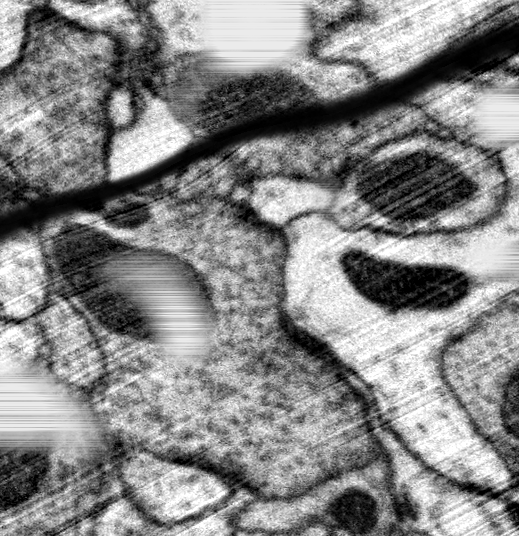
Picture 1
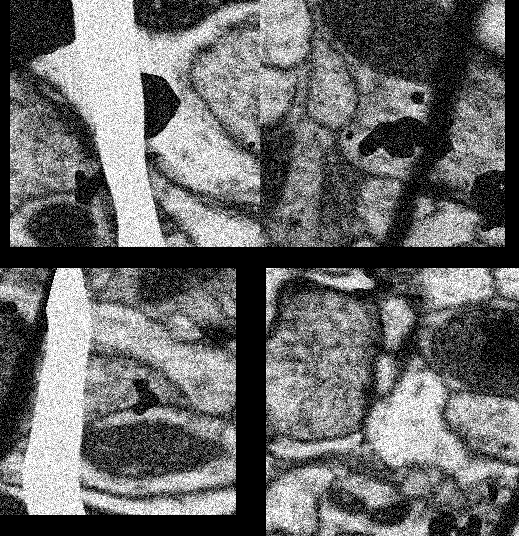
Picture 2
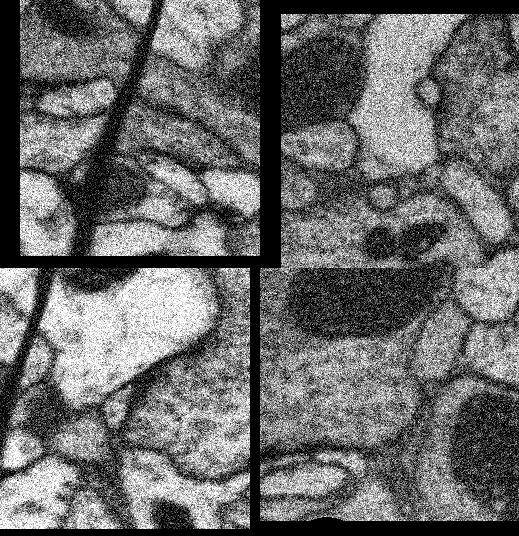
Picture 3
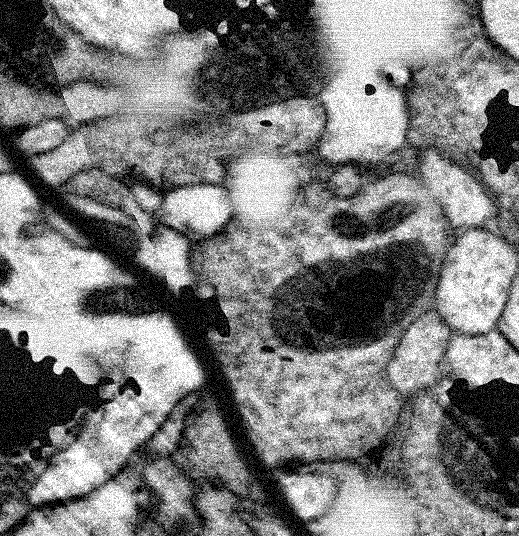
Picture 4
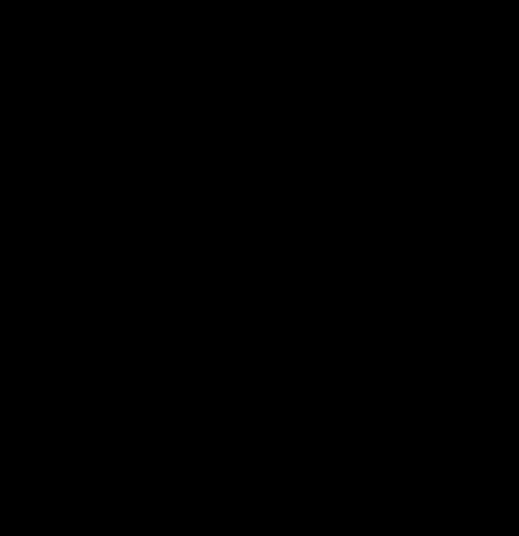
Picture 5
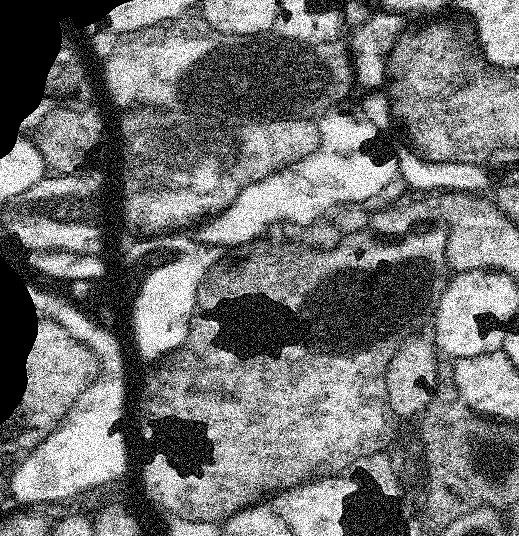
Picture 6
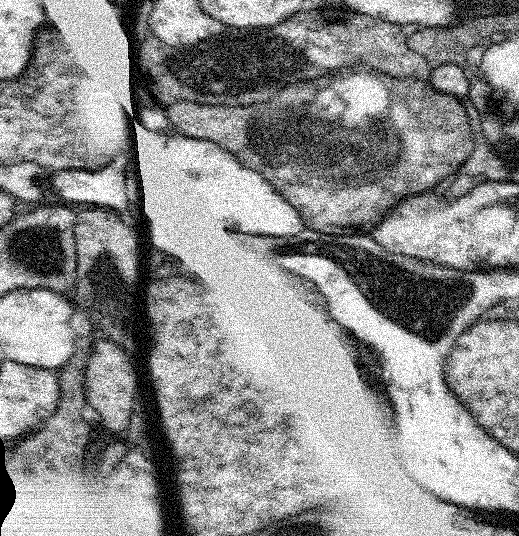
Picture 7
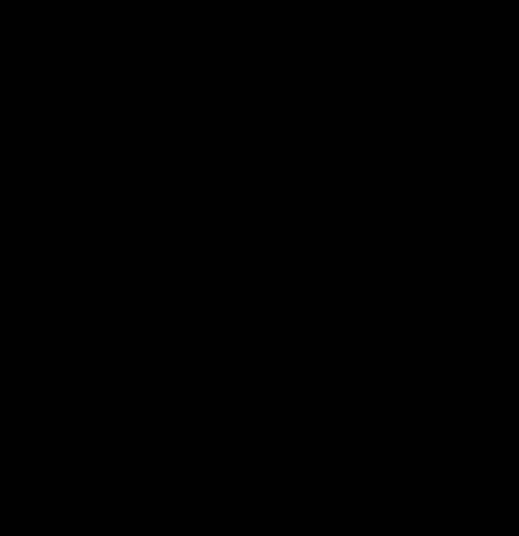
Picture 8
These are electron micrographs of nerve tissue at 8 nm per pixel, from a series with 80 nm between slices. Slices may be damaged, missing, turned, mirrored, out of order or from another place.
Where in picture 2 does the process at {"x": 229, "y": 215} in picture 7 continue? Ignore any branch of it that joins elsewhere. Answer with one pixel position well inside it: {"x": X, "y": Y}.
{"x": 407, "y": 429}

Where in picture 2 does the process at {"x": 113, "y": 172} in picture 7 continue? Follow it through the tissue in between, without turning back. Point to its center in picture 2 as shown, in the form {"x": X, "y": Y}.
{"x": 283, "y": 448}

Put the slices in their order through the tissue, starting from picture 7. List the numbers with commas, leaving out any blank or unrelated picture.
7, 6, 2, 1, 4, 3

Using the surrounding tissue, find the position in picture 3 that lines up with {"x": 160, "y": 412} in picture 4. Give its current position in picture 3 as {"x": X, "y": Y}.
{"x": 104, "y": 394}

